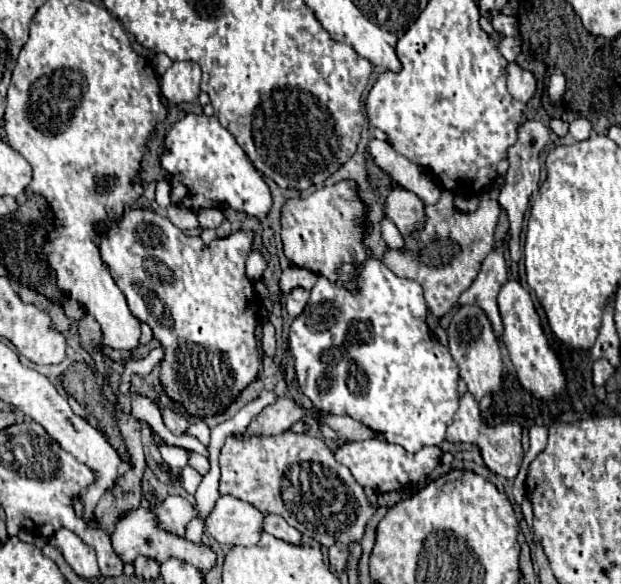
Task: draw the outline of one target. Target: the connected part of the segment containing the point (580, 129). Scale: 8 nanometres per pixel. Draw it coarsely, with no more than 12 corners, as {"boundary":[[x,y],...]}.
{"boundary":[[584,117],[570,121],[574,141],[588,139],[592,127]]}

